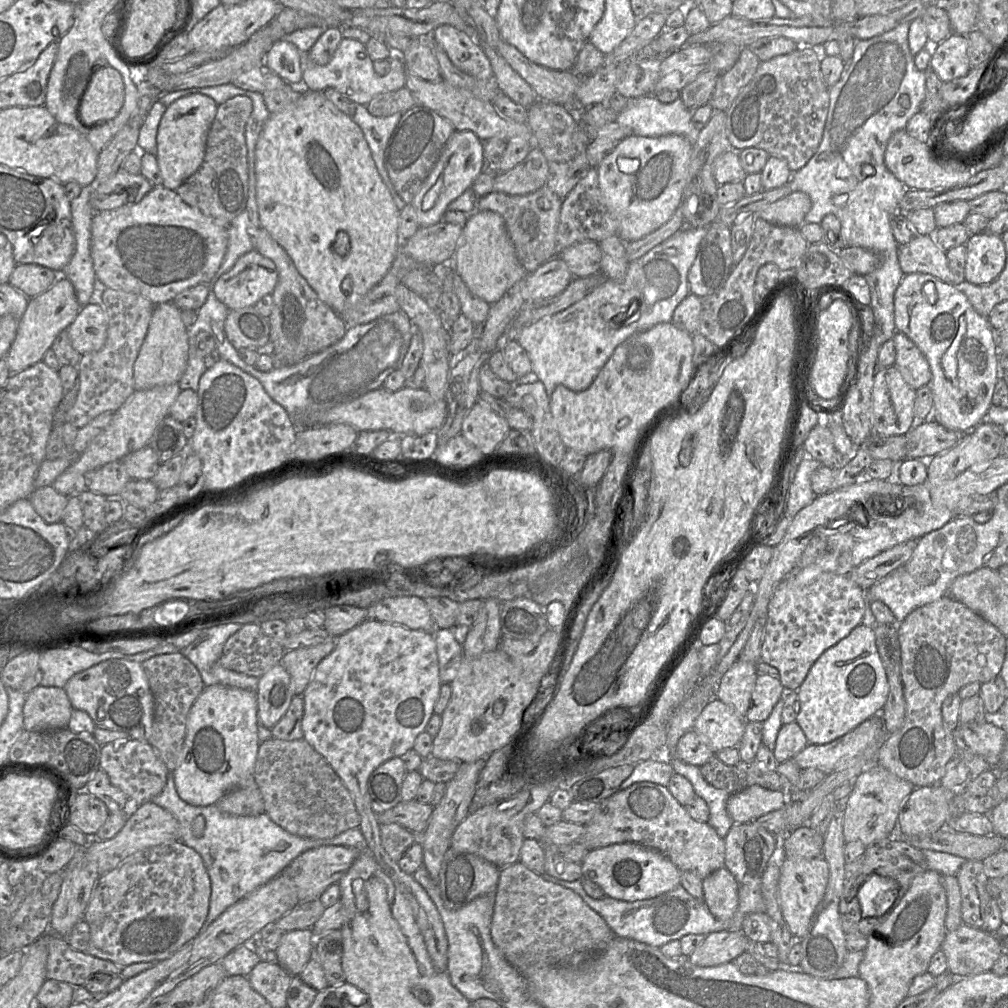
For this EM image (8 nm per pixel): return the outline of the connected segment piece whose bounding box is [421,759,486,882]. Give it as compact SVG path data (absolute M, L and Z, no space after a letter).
M486 759L461 763L453 779L446 783L446 792L442 800L433 807L428 825L422 833L421 845L423 847L423 865L435 882L439 877L444 856L450 848L452 835L457 826L469 814L469 806L475 793L476 784L485 764Z

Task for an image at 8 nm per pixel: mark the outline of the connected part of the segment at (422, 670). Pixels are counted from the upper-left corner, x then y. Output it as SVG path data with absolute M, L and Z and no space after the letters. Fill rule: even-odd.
M366 619L338 636L334 650L314 669L310 682L303 692L302 731L303 738L329 763L349 791L360 816L359 829L365 838L367 850L384 872L400 884L411 904L434 968L439 972L447 972L448 941L439 911L427 891L413 875L405 873L391 862L390 856L383 848L380 824L371 808L368 793L368 779L371 773L387 760L403 756L413 748L417 736L425 731L434 714L434 705L439 697L441 684L433 632L412 630L375 619Z

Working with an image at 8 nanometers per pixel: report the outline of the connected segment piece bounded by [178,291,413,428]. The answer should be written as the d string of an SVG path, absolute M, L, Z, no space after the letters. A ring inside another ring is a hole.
M210 291L207 300L205 301L205 303L203 304L203 306L197 311L197 319L194 322L194 324L190 327L187 328L187 333L188 333L188 338L189 338L189 351L188 351L188 362L187 362L187 367L186 370L181 378L181 380L178 382L178 385L182 390L185 389L191 389L195 392L198 391L199 388L199 381L201 376L206 372L207 368L204 364L204 360L197 354L196 352L196 346L195 346L195 337L197 336L198 333L200 332L208 332L210 333L214 338L215 338L215 343L216 343L216 350L219 352L221 359L224 359L230 363L232 363L233 365L237 366L238 368L242 369L244 372L250 374L251 376L253 376L254 378L256 378L263 386L263 388L265 389L266 393L270 396L270 398L275 401L276 403L278 403L279 405L281 405L286 412L288 413L290 419L292 420L292 423L294 424L294 426L296 428L308 428L308 427L298 427L299 425L299 415L301 414L301 412L322 412L325 411L327 409L330 409L334 406L340 405L342 403L345 402L349 402L351 400L354 400L372 390L381 388L383 386L383 382L386 379L386 377L393 372L394 370L400 369L400 366L402 364L402 361L404 359L404 356L408 350L409 344L410 344L410 340L411 340L411 336L412 336L412 322L407 318L407 316L400 310L397 311L395 313L392 314L387 314L387 315L383 315L373 321L370 321L368 323L364 323L364 324L359 324L359 325L355 325L355 326L348 326L345 332L345 335L343 336L343 338L341 340L339 340L338 342L336 342L335 344L329 346L328 348L322 350L321 352L312 354L307 356L306 358L304 358L303 360L301 360L300 362L293 364L293 365L276 365L276 367L269 371L269 372L262 372L259 371L258 369L255 368L255 366L250 366L248 364L246 364L241 356L240 353L233 347L233 345L229 342L229 340L227 339L225 332L224 332L224 324L225 324L225 320L229 314L230 309L228 309L223 303L221 303L217 297L215 296L215 294L213 293L213 291Z

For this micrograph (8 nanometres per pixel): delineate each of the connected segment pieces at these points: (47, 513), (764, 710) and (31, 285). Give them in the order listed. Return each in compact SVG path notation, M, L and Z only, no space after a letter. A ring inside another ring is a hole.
M52 486L35 489L28 498L35 511L47 523L62 522L68 497L58 493Z
M758 674L745 720L749 722L764 722L779 699L783 698L783 695L784 687L779 679L767 674Z
M16 264L9 284L30 300L47 291L59 276L59 273L41 265Z

